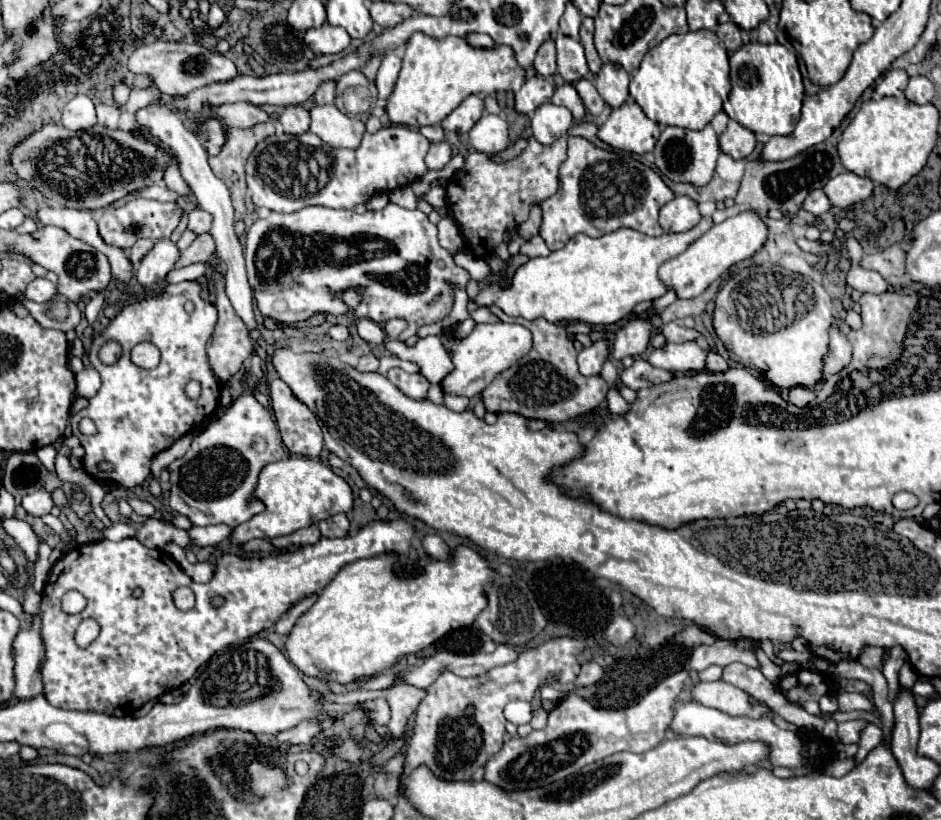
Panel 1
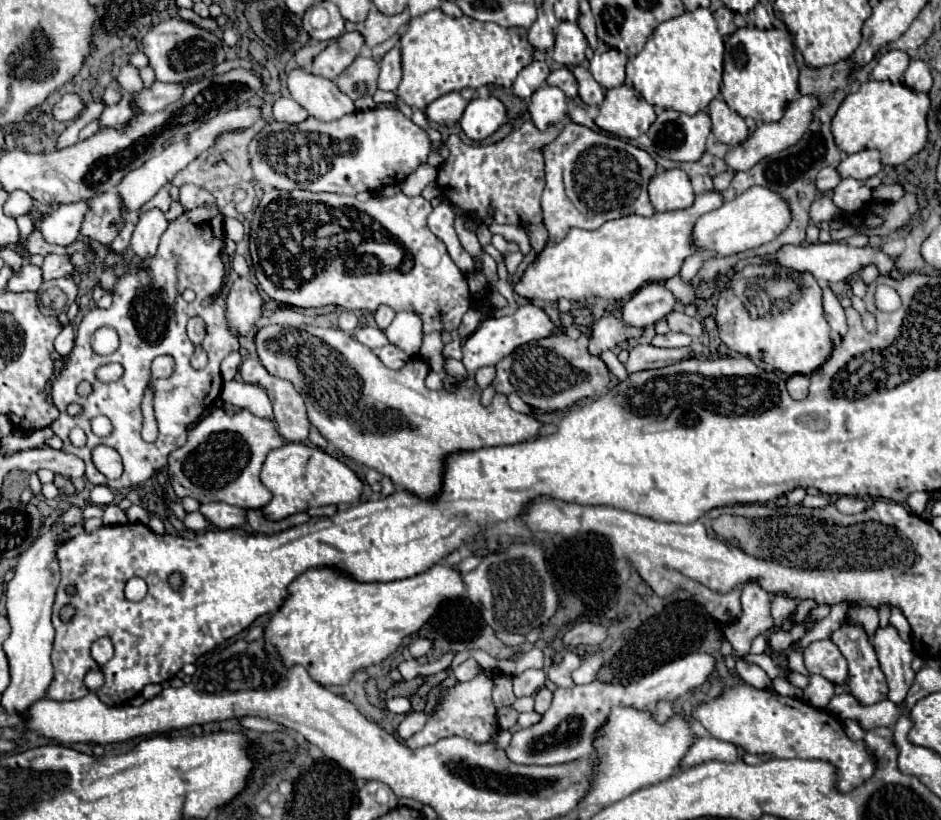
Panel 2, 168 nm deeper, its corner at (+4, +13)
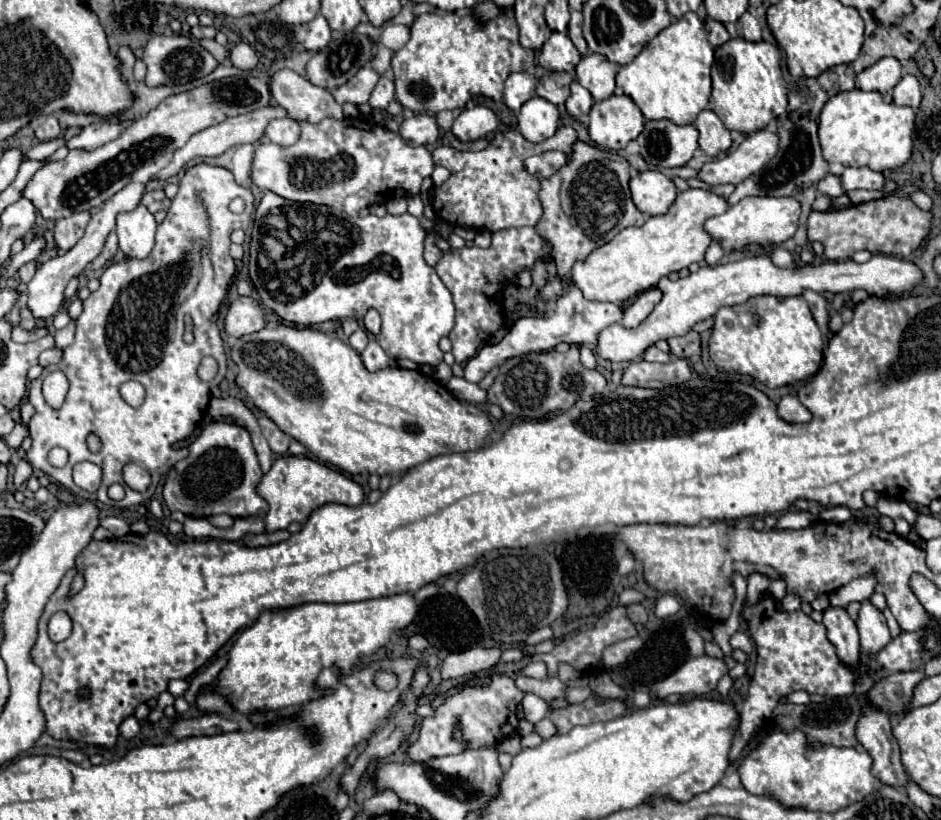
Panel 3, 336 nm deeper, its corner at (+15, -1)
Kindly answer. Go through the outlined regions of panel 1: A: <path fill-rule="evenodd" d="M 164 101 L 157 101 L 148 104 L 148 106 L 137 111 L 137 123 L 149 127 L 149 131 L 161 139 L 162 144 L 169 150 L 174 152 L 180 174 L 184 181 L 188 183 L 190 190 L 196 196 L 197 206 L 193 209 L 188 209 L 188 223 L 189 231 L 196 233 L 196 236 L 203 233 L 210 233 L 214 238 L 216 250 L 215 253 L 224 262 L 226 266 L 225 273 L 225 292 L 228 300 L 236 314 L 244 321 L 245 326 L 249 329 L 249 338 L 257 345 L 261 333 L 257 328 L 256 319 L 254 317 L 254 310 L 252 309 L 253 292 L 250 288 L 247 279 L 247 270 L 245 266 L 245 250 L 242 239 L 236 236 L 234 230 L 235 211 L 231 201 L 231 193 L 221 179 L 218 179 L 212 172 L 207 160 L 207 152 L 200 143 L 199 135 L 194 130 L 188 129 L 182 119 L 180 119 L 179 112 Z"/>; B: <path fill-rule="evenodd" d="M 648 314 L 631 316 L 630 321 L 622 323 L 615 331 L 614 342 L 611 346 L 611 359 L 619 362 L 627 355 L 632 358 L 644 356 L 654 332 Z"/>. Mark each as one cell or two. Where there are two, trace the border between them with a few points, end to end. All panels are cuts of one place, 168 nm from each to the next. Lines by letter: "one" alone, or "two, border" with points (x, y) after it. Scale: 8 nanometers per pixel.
A: two, border (197, 206), (200, 206), (212, 216), (212, 224), (209, 231)
B: one

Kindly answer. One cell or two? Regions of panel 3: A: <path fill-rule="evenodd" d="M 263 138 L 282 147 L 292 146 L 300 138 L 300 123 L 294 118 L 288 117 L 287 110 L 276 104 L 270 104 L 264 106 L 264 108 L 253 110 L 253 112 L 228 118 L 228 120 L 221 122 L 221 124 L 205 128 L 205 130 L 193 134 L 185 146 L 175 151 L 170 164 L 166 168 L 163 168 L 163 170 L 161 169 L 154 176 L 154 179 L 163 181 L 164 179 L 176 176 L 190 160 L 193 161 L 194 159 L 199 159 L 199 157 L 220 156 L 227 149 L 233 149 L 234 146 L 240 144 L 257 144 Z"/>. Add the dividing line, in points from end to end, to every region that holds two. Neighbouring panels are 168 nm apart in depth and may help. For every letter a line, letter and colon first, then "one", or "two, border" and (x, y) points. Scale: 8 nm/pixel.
A: two, border (287, 117), (273, 118), (264, 130), (264, 137)

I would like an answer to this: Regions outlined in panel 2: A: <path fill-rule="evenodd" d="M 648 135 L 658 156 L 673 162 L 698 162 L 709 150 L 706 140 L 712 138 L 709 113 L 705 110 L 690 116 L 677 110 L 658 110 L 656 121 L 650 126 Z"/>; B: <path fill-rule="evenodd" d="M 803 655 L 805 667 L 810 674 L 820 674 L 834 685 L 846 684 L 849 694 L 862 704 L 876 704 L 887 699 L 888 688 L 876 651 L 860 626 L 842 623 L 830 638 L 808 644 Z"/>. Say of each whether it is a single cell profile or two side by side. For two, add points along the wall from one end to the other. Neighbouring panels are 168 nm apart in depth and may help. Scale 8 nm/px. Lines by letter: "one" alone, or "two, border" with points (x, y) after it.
A: one
B: two, border (830, 637), (846, 661), (848, 671), (846, 683)

